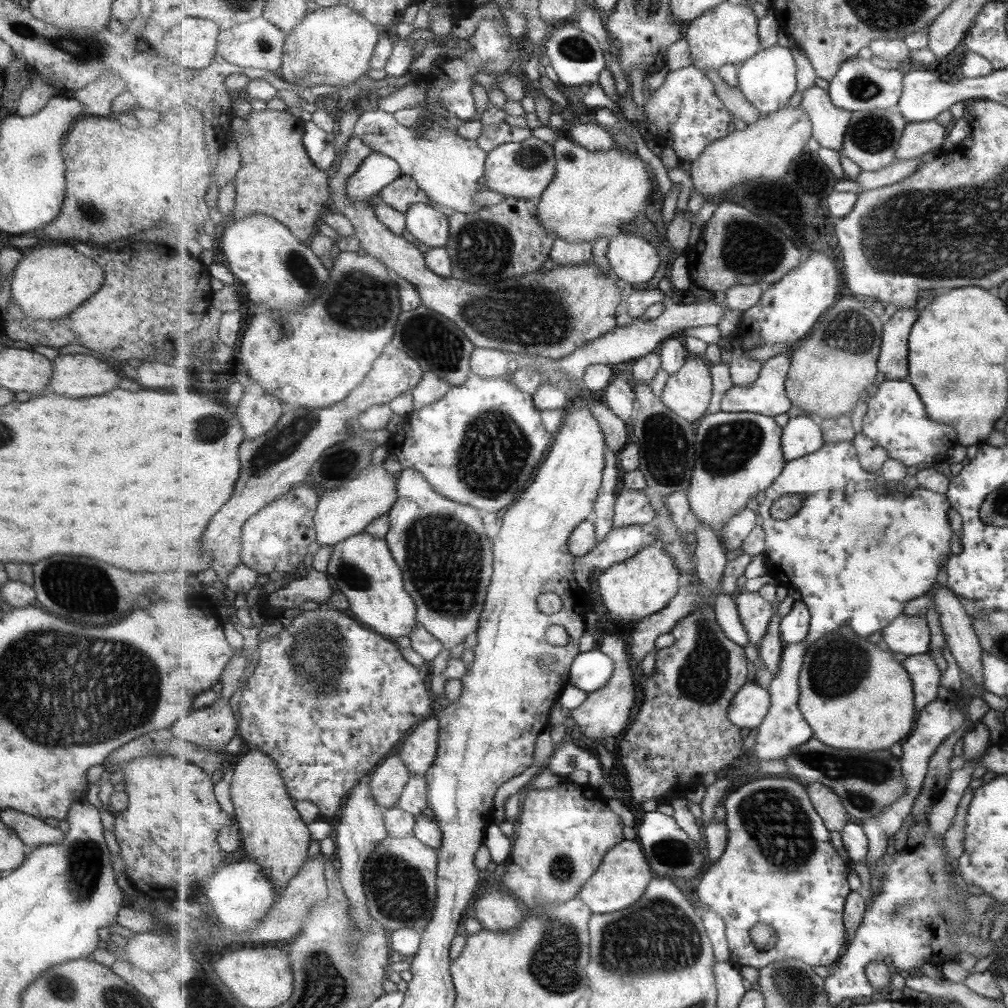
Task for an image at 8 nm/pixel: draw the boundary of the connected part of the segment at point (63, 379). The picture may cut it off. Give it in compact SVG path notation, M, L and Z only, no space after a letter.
M87 354L58 355L52 362L52 375L46 392L67 398L97 396L113 390L119 374L105 362Z

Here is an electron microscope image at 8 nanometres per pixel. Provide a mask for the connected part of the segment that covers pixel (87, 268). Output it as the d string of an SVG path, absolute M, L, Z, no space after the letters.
M55 240L41 244L39 248L29 245L17 261L10 280L10 296L27 317L51 320L69 314L85 299L93 296L103 284L103 269L88 256L73 247Z

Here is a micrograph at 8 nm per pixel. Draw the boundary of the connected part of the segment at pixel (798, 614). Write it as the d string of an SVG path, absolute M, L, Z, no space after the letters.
M794 601L790 612L784 616L781 624L782 638L786 645L799 645L807 640L811 632L812 614L807 604Z

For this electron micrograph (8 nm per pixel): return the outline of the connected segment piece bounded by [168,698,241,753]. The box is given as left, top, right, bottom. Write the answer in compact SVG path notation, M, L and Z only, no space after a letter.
M221 698L207 709L193 711L187 720L173 721L168 729L173 738L187 739L201 748L222 753L222 747L239 735L240 725L229 700Z

